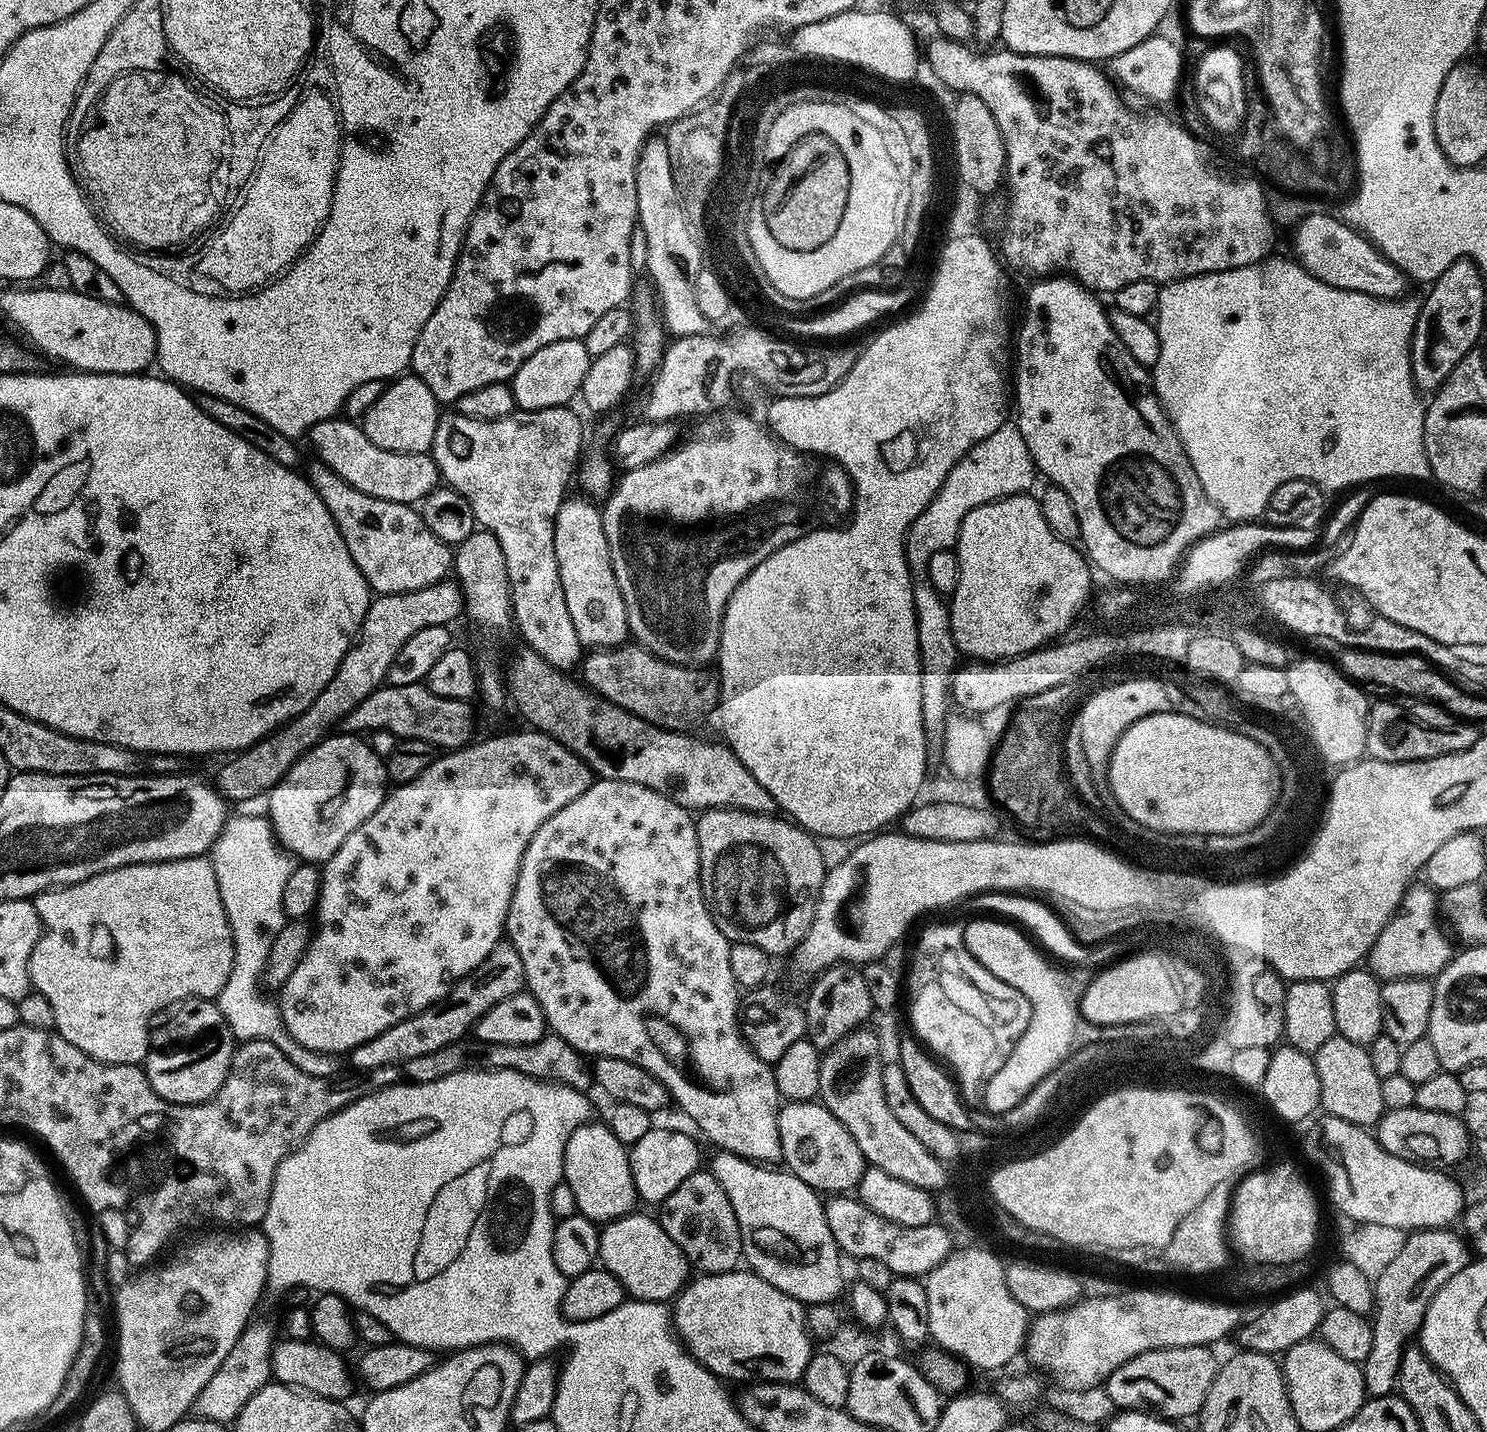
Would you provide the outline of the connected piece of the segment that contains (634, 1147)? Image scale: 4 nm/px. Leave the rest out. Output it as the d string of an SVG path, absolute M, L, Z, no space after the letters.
M654 1126L645 1134L643 1138L638 1138L628 1148L628 1161L630 1162L630 1174L634 1178L637 1197L653 1206L664 1203L664 1199L690 1174L694 1174L700 1167L700 1148L696 1145L696 1140L692 1136L687 1136L684 1132L679 1132L676 1128L660 1128Z

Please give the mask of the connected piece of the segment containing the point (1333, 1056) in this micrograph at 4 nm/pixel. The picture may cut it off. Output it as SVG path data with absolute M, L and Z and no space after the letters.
M1337 1034L1318 1046L1314 1059L1320 1083L1320 1108L1329 1116L1342 1118L1365 1130L1379 1124L1386 1109L1380 1079L1374 1074L1374 1066L1370 1066L1367 1047Z

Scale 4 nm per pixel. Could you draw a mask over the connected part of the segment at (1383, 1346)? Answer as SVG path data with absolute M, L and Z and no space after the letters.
M1426 1228L1407 1237L1398 1252L1380 1276L1374 1280L1375 1312L1372 1320L1370 1354L1362 1361L1364 1390L1369 1397L1390 1396L1397 1391L1397 1380L1404 1351L1419 1333L1428 1304L1470 1263L1470 1248L1459 1231L1448 1228Z

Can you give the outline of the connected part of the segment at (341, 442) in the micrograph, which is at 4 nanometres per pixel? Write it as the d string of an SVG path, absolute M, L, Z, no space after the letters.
M333 418L318 422L310 429L312 448L317 452L319 463L324 464L338 478L342 478L354 490L382 498L386 502L419 505L425 501L438 485L442 477L438 466L428 452L395 452L374 446L359 423L347 418Z

